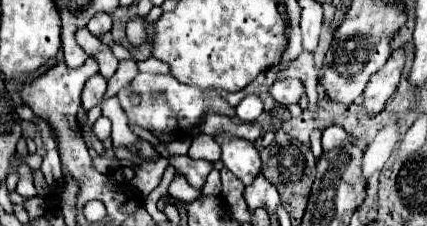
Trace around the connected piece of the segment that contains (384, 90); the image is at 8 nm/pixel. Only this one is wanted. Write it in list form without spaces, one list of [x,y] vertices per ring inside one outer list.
[[[399,49],[389,57],[389,61],[375,75],[371,75],[371,81],[367,83],[363,93],[363,107],[369,117],[381,113],[387,99],[395,93],[403,63],[405,63],[405,53],[403,49]]]

